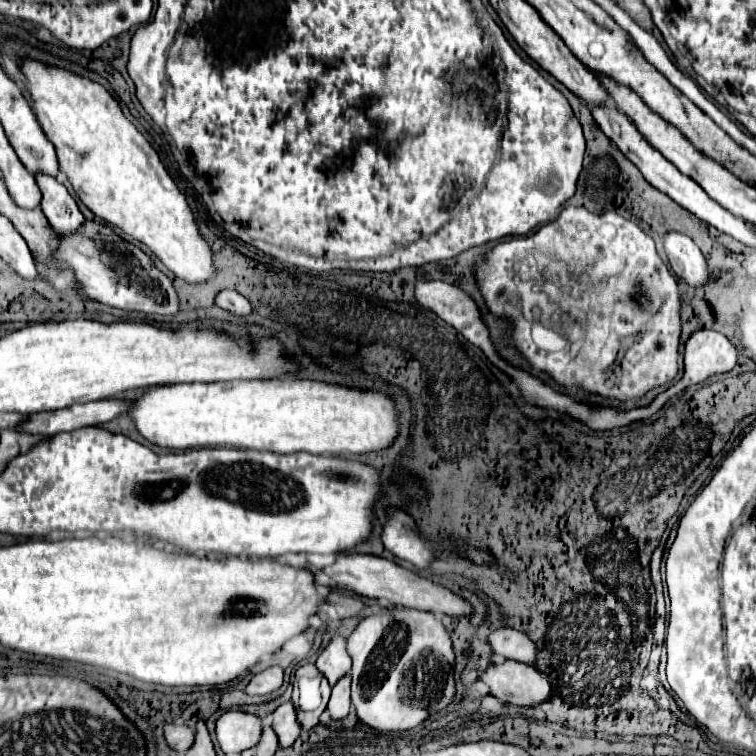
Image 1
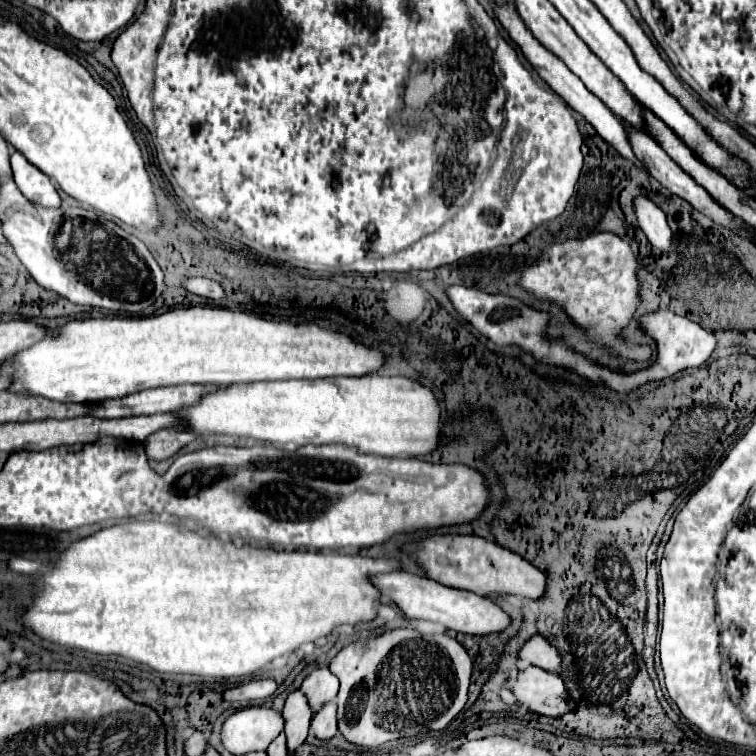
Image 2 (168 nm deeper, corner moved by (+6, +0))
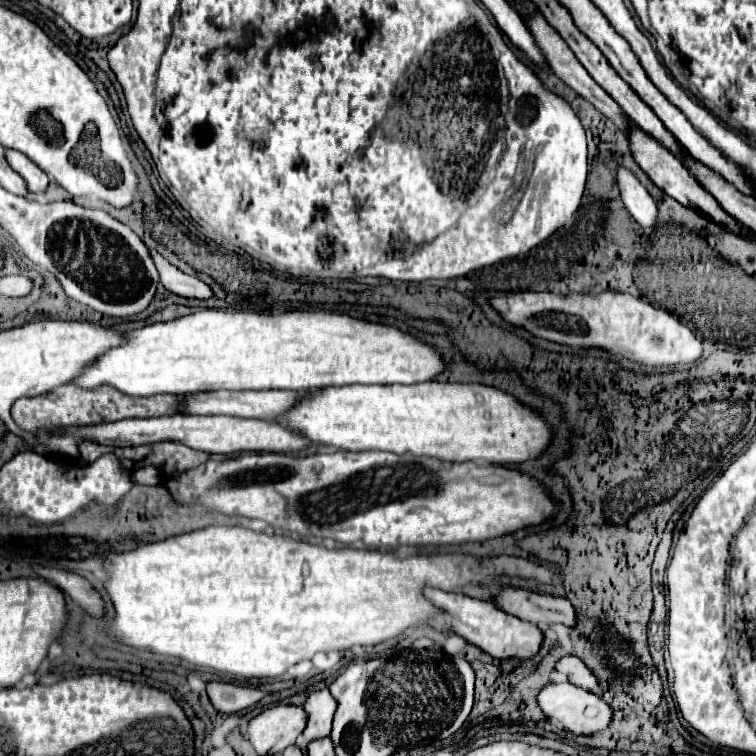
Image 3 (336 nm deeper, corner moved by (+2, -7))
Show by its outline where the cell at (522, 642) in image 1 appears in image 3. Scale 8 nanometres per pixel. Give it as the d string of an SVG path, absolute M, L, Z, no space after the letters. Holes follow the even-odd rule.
M567 654L567 656L563 656L563 658L555 664L555 670L557 670L559 674L563 674L571 684L595 692L595 678L593 678L593 674L587 670L587 666L585 666L579 658Z

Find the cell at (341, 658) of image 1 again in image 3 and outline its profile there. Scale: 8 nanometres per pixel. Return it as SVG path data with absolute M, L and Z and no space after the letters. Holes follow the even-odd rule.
M329 688L311 692L303 704L303 710L307 714L307 726L303 730L303 738L311 742L315 738L329 736L331 722L337 710L337 700L331 696Z

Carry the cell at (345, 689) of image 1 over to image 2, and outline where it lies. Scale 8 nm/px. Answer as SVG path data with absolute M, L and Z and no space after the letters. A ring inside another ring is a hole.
M331 701L313 717L311 733L317 739L327 741L337 733L337 717L335 717L335 713L337 713L337 705L335 705L335 701Z

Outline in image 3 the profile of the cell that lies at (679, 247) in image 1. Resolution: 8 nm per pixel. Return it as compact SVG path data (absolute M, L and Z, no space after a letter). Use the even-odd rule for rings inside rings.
M627 168L617 170L617 182L625 208L631 212L635 222L643 228L655 226L659 208L657 202L651 198L651 194L641 186L641 182Z

